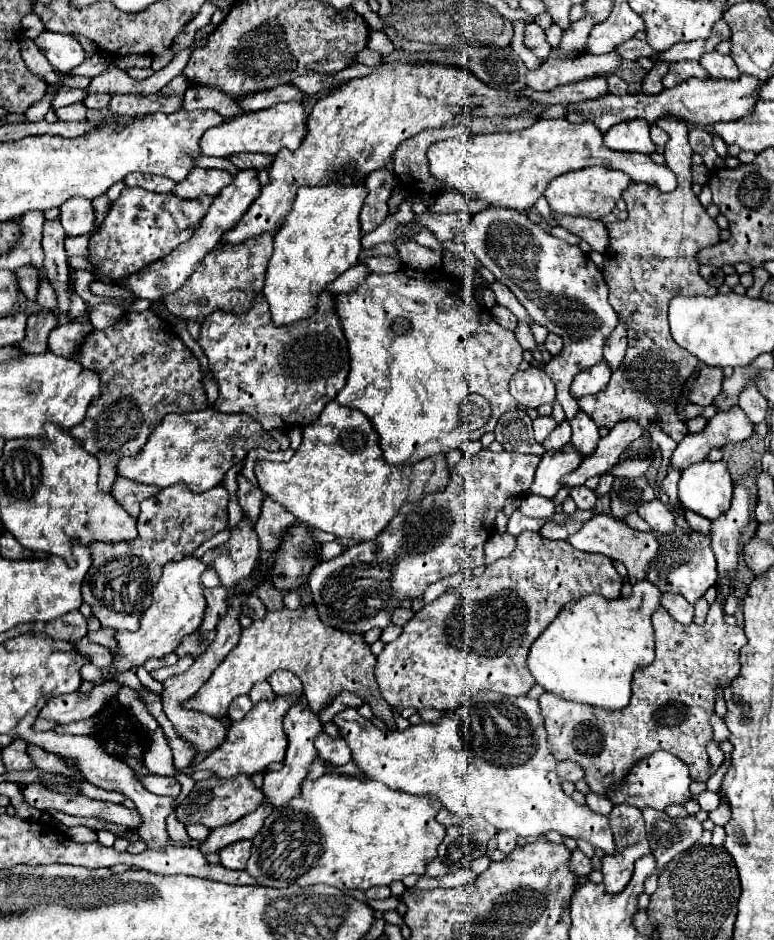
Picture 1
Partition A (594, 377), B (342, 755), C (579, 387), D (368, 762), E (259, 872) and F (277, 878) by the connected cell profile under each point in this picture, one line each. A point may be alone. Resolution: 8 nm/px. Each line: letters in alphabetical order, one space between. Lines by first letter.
A C
B
D
E F

